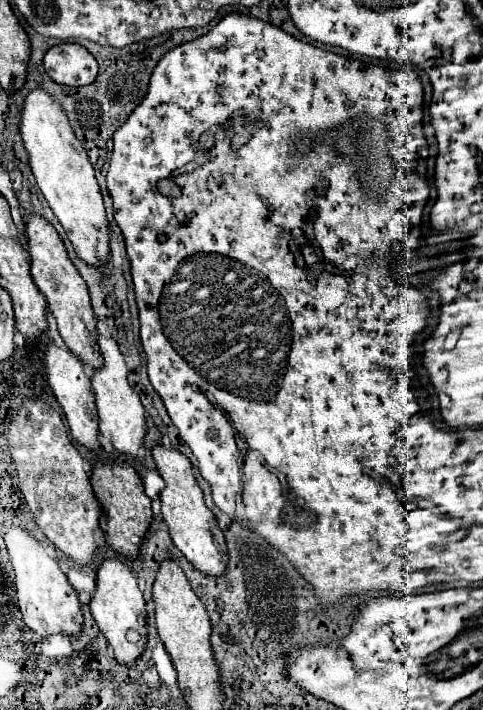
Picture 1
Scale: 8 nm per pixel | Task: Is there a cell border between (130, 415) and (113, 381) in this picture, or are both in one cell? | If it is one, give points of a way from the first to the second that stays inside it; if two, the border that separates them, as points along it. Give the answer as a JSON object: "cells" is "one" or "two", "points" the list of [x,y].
{"cells":"one","points":[[118,399]]}

